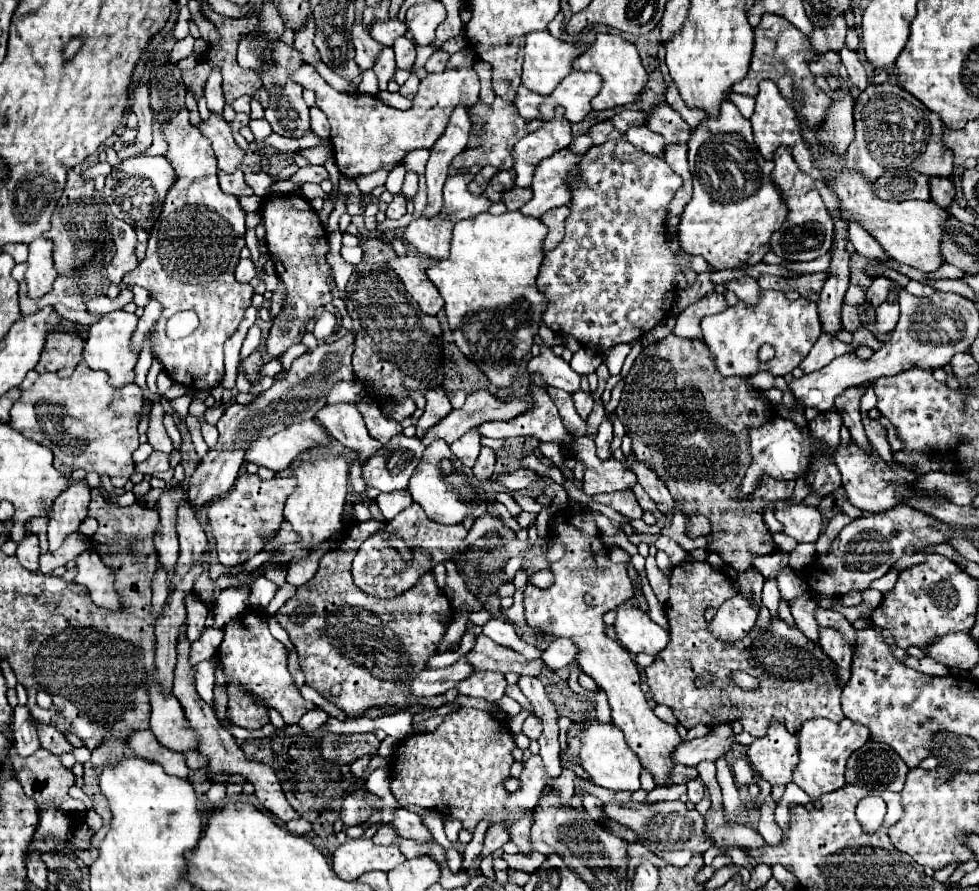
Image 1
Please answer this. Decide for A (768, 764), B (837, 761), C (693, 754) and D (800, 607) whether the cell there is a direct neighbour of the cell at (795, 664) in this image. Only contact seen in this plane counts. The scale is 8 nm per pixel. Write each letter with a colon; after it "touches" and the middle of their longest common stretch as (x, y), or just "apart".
A: touches (782, 724)
B: touches (821, 717)
C: touches (720, 723)
D: touches (805, 635)

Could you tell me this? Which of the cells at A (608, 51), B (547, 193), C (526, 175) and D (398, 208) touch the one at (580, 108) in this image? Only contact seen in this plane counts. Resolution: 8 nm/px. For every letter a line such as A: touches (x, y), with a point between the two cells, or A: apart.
A: touches (601, 86)
B: apart
C: touches (563, 114)
D: apart

